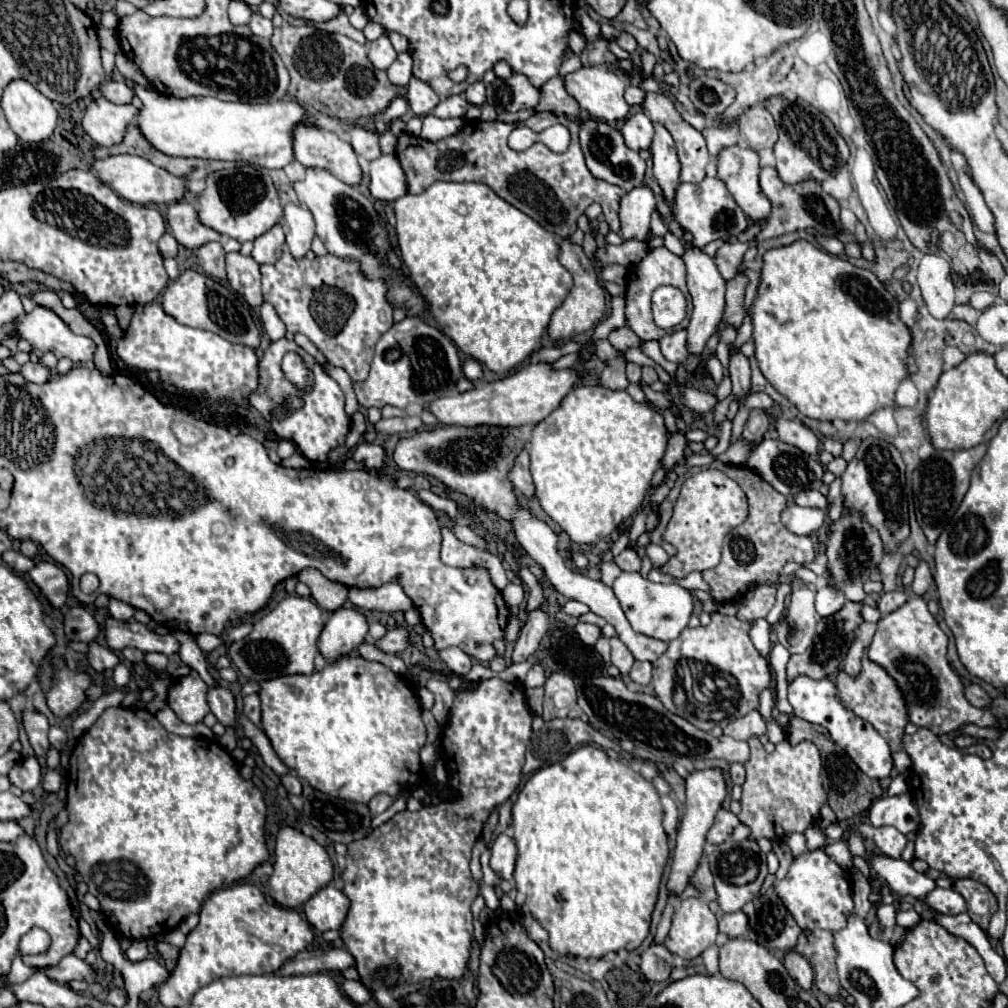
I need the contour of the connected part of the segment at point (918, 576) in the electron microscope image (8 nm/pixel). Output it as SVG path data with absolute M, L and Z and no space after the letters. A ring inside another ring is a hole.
M920 559L916 569L914 569L914 581L912 581L912 589L914 593L918 595L924 595L928 589L930 589L930 583L932 583L932 573L930 573L930 565Z

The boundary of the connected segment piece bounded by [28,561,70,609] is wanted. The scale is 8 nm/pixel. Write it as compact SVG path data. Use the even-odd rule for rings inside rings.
M42 561L28 575L54 609L60 609L66 603L70 585L68 585L66 573L58 565Z

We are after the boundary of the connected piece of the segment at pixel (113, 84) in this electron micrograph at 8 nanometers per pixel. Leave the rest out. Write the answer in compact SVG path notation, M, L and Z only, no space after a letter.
M112 77L102 85L102 95L112 103L130 103L134 89L130 89L124 79Z

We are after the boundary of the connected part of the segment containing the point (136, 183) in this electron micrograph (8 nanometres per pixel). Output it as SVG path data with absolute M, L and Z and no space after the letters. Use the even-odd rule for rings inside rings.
M112 155L106 159L96 159L90 165L92 171L96 171L96 177L112 187L120 197L128 199L130 203L138 203L138 205L160 205L160 203L174 203L178 199L182 199L184 195L184 179L170 175L168 171L152 165L148 159L136 157L136 155Z

